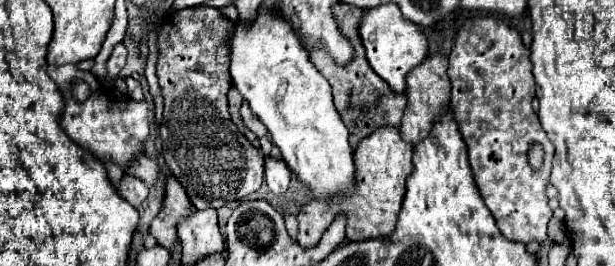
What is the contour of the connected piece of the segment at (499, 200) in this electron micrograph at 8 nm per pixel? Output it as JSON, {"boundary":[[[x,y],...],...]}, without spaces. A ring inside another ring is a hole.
{"boundary":[[[488,16],[467,18],[466,25],[458,31],[448,67],[448,77],[452,81],[450,107],[468,147],[480,195],[502,235],[510,241],[542,243],[546,239],[546,225],[552,219],[544,187],[551,175],[555,147],[532,109],[536,83],[532,77],[530,49],[524,47],[516,29]],[[474,25],[480,27],[478,43],[470,43]],[[534,141],[540,143],[545,152],[540,171],[532,171],[526,161],[528,147]]]}

